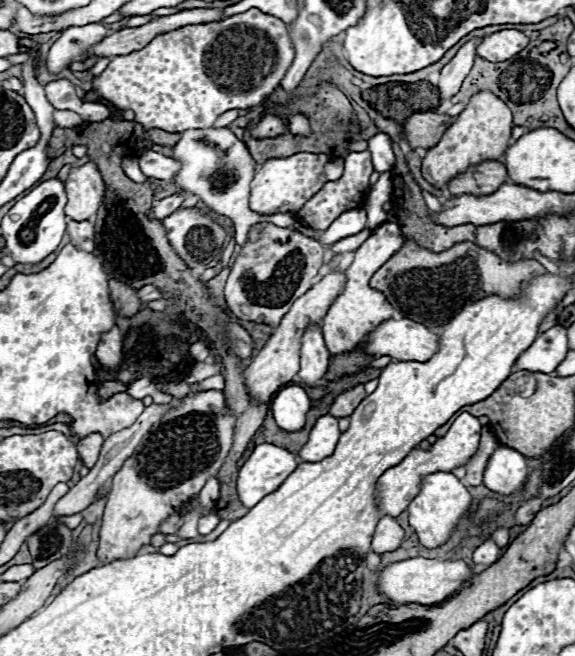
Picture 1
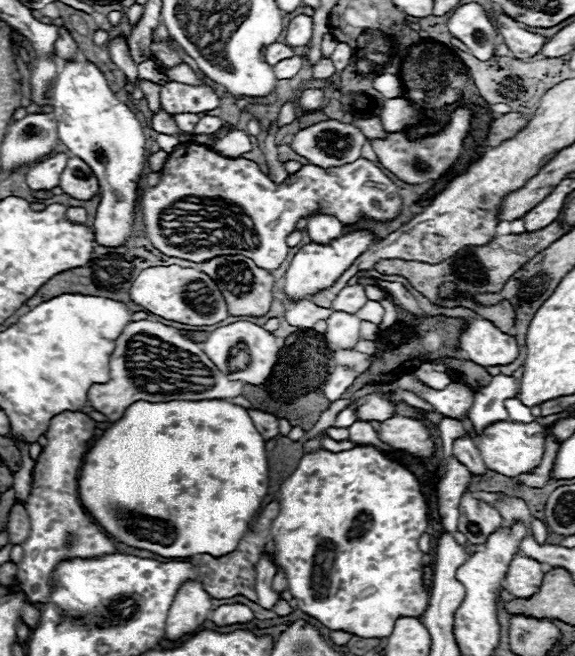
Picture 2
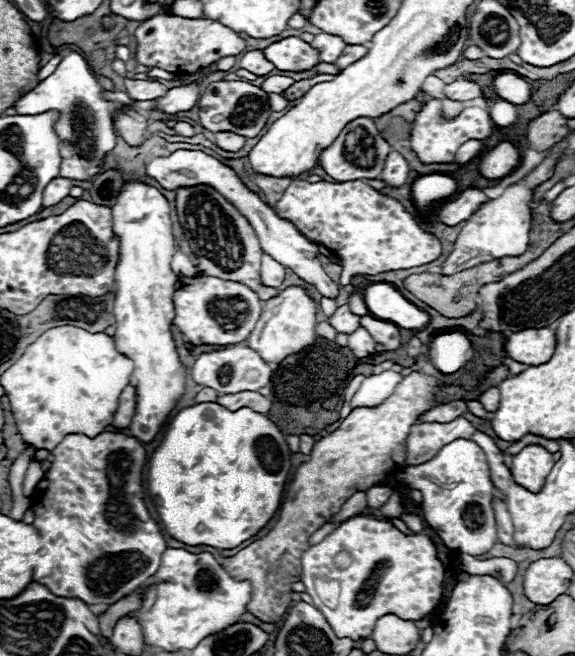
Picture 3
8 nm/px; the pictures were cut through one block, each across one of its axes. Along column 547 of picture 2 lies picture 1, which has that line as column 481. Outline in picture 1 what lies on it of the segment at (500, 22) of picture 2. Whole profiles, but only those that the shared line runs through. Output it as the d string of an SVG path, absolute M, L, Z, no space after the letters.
M472 38L468 40L458 52L456 56L442 68L442 74L440 74L440 84L438 84L438 90L440 90L440 98L442 100L448 100L450 96L454 96L460 86L462 86L462 80L468 76L472 64L474 64L474 58L476 58L476 46L482 42L482 38Z

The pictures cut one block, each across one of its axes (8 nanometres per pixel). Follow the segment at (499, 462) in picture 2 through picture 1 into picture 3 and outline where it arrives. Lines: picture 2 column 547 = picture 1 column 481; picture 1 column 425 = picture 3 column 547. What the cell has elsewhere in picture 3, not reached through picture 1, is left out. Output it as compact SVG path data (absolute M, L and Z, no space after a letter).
M526 446L520 454L512 456L512 478L514 478L516 484L524 486L526 490L540 492L542 486L544 486L546 476L552 470L552 466L554 466L554 458L552 458L552 454L544 446Z

